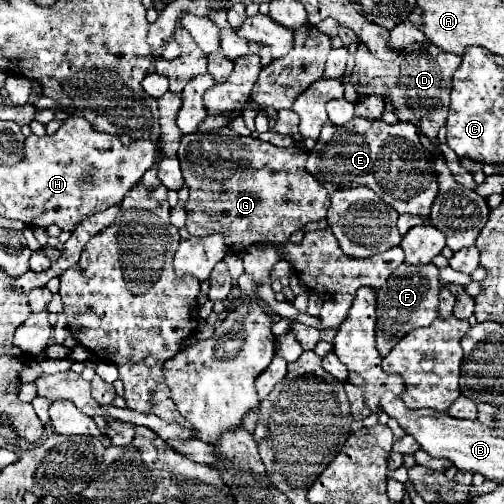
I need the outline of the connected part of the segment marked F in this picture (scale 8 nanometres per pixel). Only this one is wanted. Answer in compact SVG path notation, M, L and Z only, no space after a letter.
M434 264L414 266L414 276L390 276L386 284L376 290L376 344L382 356L386 356L400 338L420 326L430 326L438 318L438 294L440 270Z

